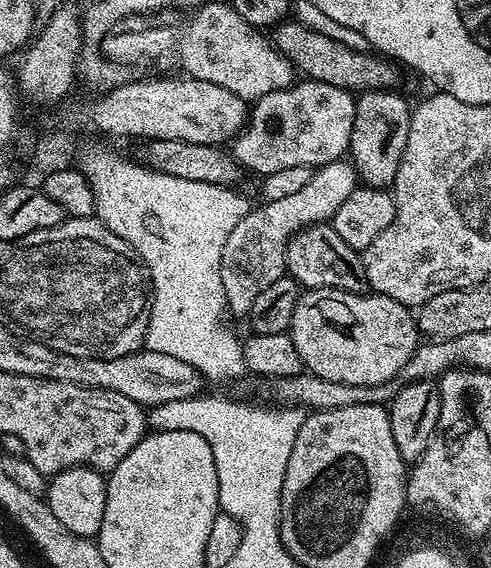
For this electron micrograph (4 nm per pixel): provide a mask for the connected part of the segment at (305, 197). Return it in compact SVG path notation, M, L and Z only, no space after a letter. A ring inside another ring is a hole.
M342 158L322 164L312 173L310 181L303 190L288 195L287 198L275 201L265 200L258 208L250 207L240 217L235 226L227 234L227 246L221 248L221 291L223 304L235 315L248 317L251 306L255 306L255 298L271 286L279 277L286 275L285 255L289 240L302 228L312 224L323 224L332 221L333 215L351 198L351 194L359 187L357 171L348 159Z

